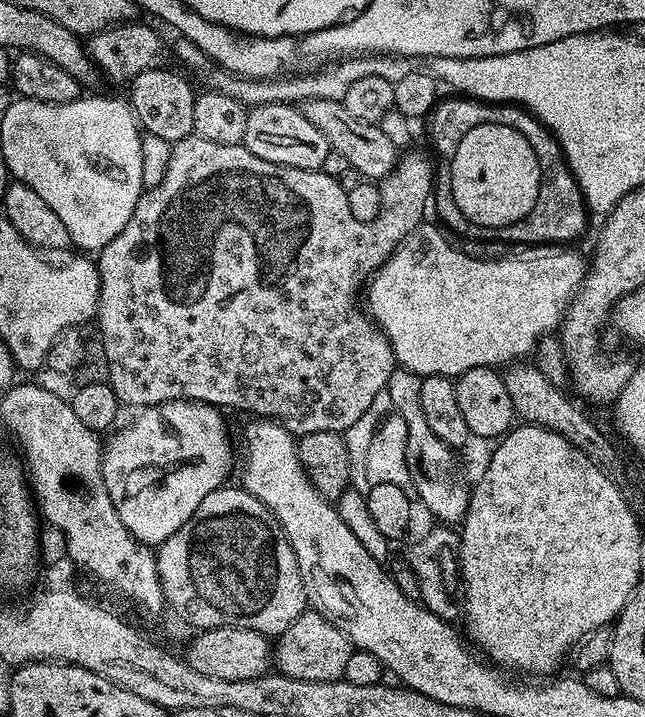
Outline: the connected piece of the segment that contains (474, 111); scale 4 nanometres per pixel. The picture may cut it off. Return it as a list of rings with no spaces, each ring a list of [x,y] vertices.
[[[459,94],[453,95],[451,98],[453,100],[441,99],[432,109],[430,119],[427,121],[427,123],[429,122],[428,132],[432,135],[432,148],[438,155],[451,158],[454,150],[458,150],[458,142],[462,142],[462,138],[466,134],[470,134],[470,130],[474,130],[474,126],[510,124],[514,130],[518,130],[518,134],[522,134],[522,138],[526,138],[526,142],[530,142],[530,146],[538,158],[538,164],[544,164],[544,168],[564,168],[568,165],[560,164],[560,156],[564,151],[560,148],[560,143],[556,141],[554,133],[538,117],[533,116],[527,108],[519,104],[490,104],[487,100],[469,100]]]

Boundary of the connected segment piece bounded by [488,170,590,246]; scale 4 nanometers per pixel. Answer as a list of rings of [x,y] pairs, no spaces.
[[[572,171],[552,172],[548,180],[544,180],[544,192],[538,190],[540,204],[534,204],[536,210],[530,220],[521,220],[517,224],[511,224],[508,228],[488,228],[488,242],[498,242],[508,246],[513,244],[556,244],[552,246],[564,246],[567,240],[576,240],[584,232],[588,224],[590,213],[584,202],[584,195],[574,178]]]

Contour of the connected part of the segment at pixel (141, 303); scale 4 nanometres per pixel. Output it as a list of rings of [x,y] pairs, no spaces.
[[[195,134],[172,144],[165,177],[158,185],[140,193],[140,201],[134,206],[134,214],[130,214],[130,222],[126,222],[124,229],[105,248],[99,249],[97,256],[100,257],[94,260],[100,272],[100,297],[96,303],[94,324],[100,327],[98,339],[108,363],[107,383],[112,385],[121,405],[136,404],[137,409],[142,409],[167,400],[201,400],[205,404],[215,404],[221,410],[252,411],[253,417],[274,420],[299,438],[315,432],[347,433],[348,428],[366,414],[370,402],[387,389],[394,367],[392,344],[361,309],[361,313],[356,309],[356,295],[359,292],[361,295],[362,289],[392,257],[396,247],[420,227],[426,209],[401,198],[398,202],[382,202],[382,210],[378,218],[369,223],[369,228],[356,228],[356,224],[332,224],[332,220],[324,220],[324,212],[332,212],[332,204],[312,204],[310,171],[266,162],[266,158],[258,158],[258,154],[243,144],[223,144]]]

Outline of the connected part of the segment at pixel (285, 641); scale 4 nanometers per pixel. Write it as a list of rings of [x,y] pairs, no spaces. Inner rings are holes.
[[[305,610],[275,641],[274,668],[279,675],[295,680],[339,680],[343,677],[346,662],[353,650],[354,646],[348,641],[348,636],[342,634],[342,630],[334,626],[327,616],[315,610]]]

